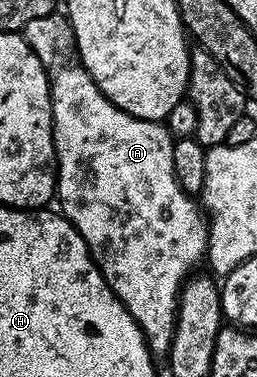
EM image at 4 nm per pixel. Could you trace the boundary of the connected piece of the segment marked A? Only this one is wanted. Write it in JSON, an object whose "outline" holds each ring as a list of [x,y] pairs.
{"outline":[[[82,64],[63,65],[56,73],[50,74],[51,83],[51,130],[53,131],[53,143],[55,144],[55,163],[57,166],[57,205],[67,222],[85,239],[87,249],[95,266],[101,271],[101,275],[109,283],[112,291],[121,299],[121,303],[133,315],[133,319],[141,327],[143,338],[147,340],[147,347],[152,354],[166,354],[171,347],[173,331],[175,330],[175,319],[181,304],[181,290],[185,282],[192,276],[195,264],[204,260],[207,252],[207,230],[208,222],[201,212],[200,206],[191,202],[191,197],[179,186],[175,178],[175,145],[173,134],[166,124],[158,121],[146,121],[140,117],[129,115],[121,111],[113,102],[104,95],[97,87],[97,83],[88,75]]]}

